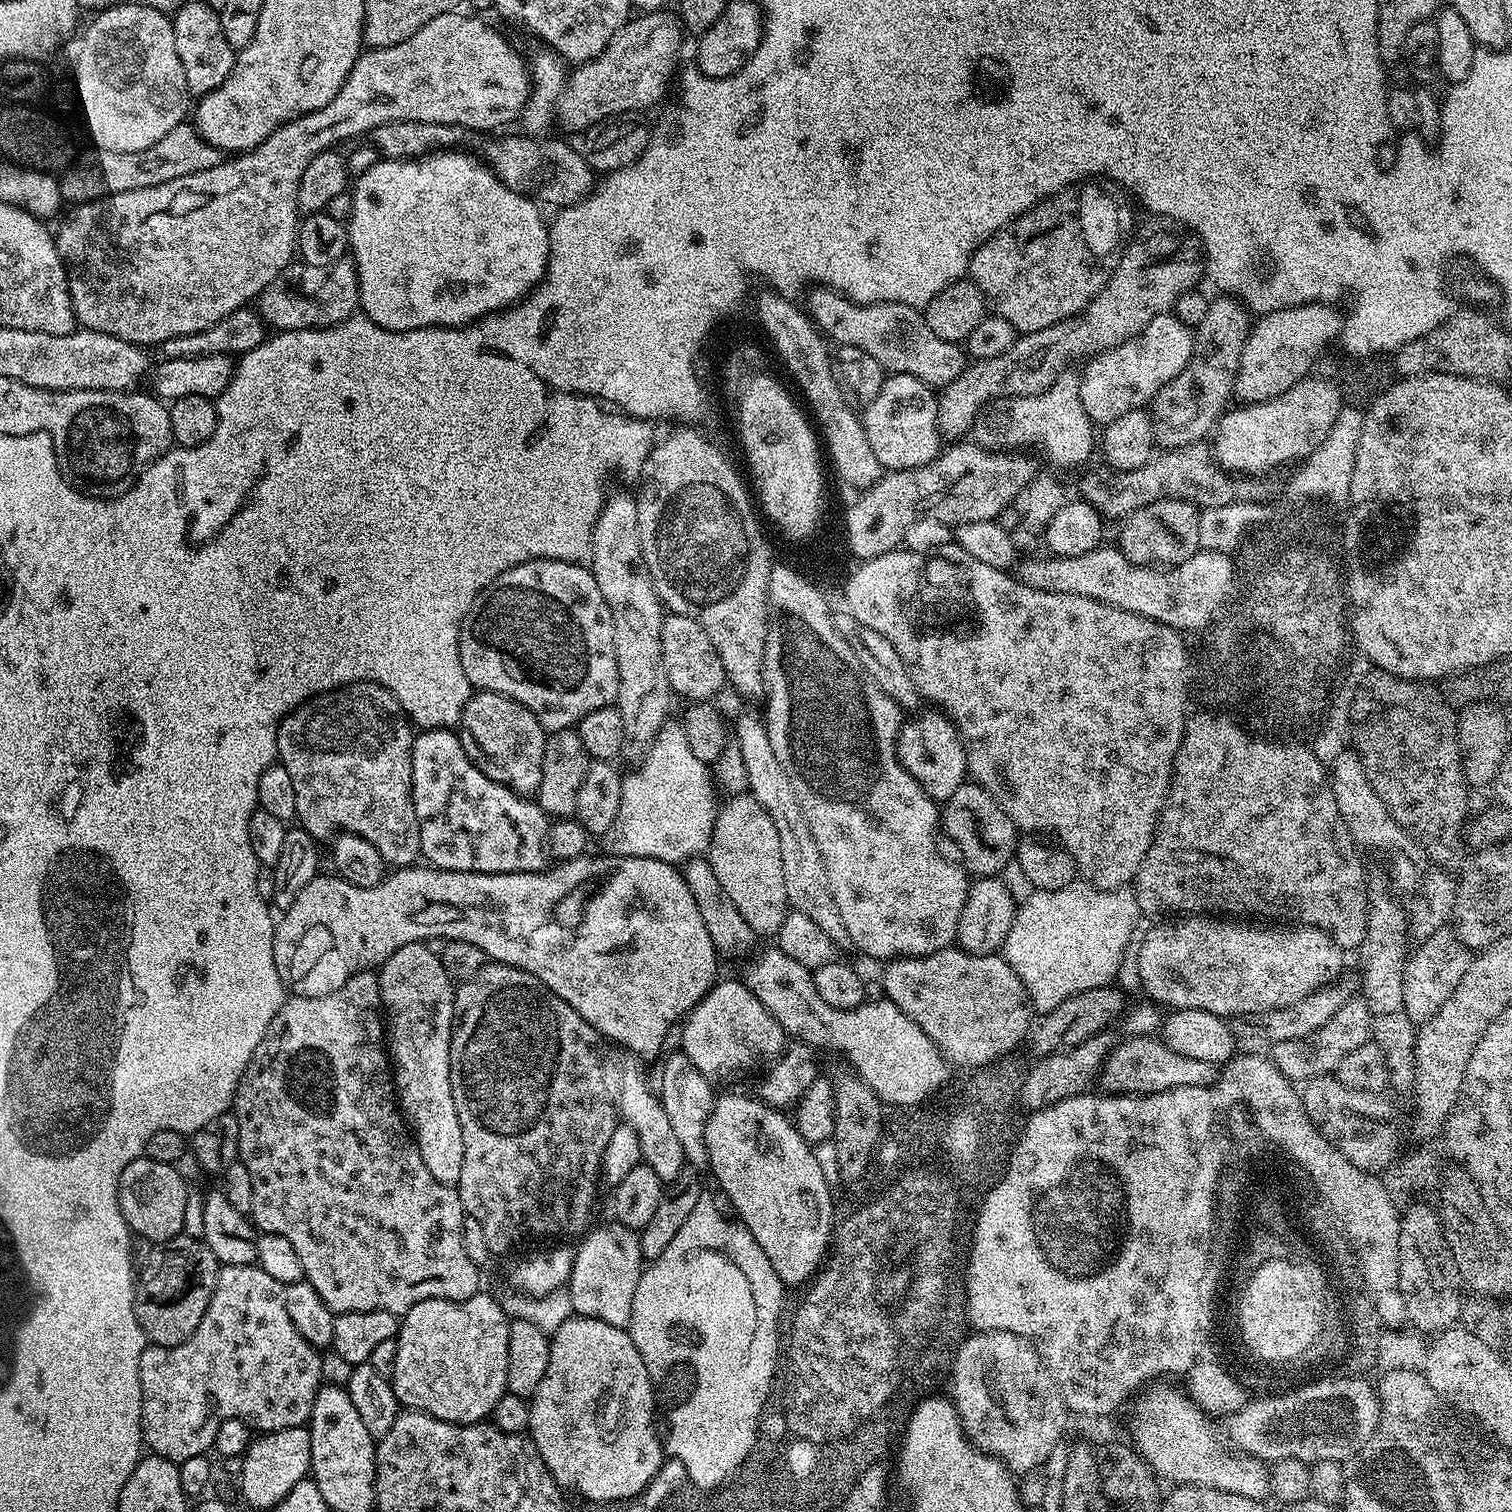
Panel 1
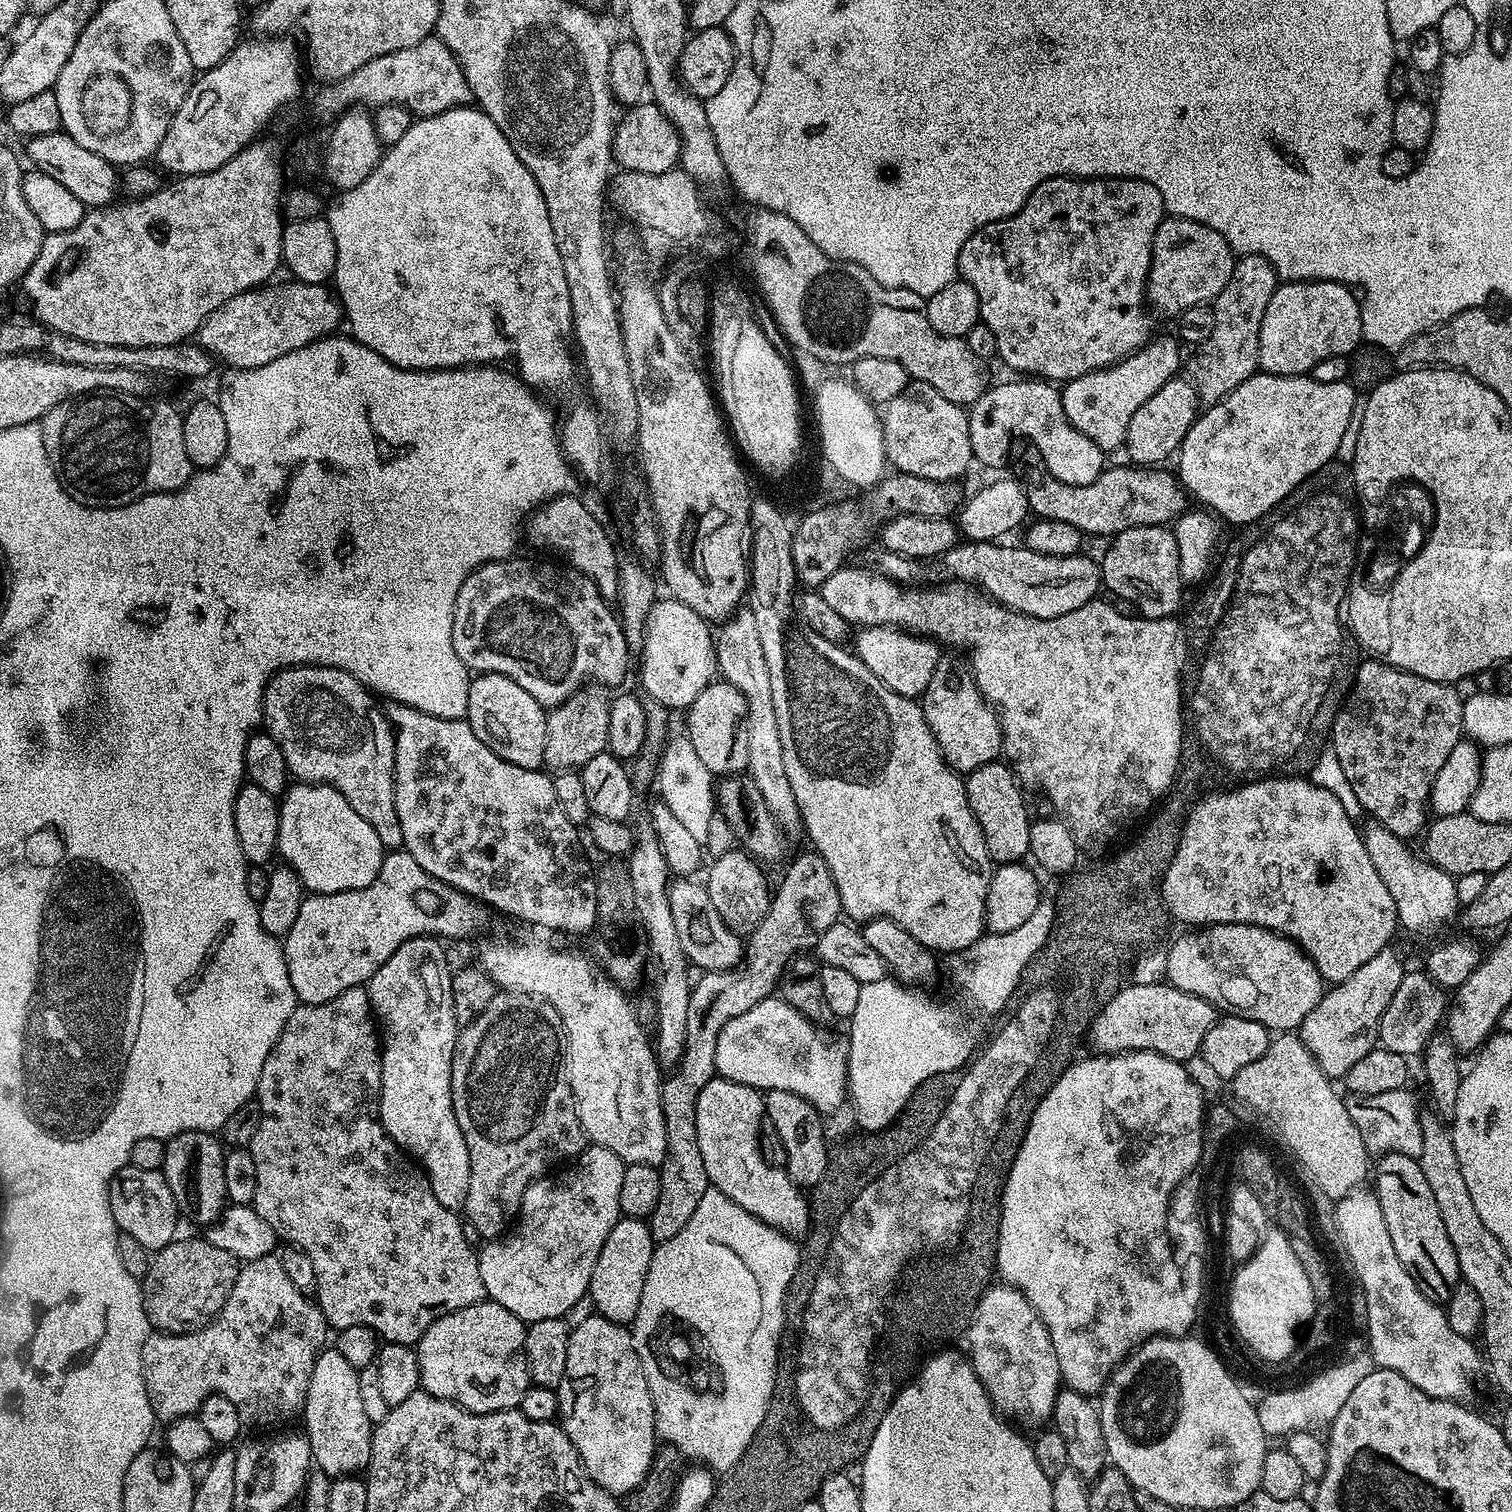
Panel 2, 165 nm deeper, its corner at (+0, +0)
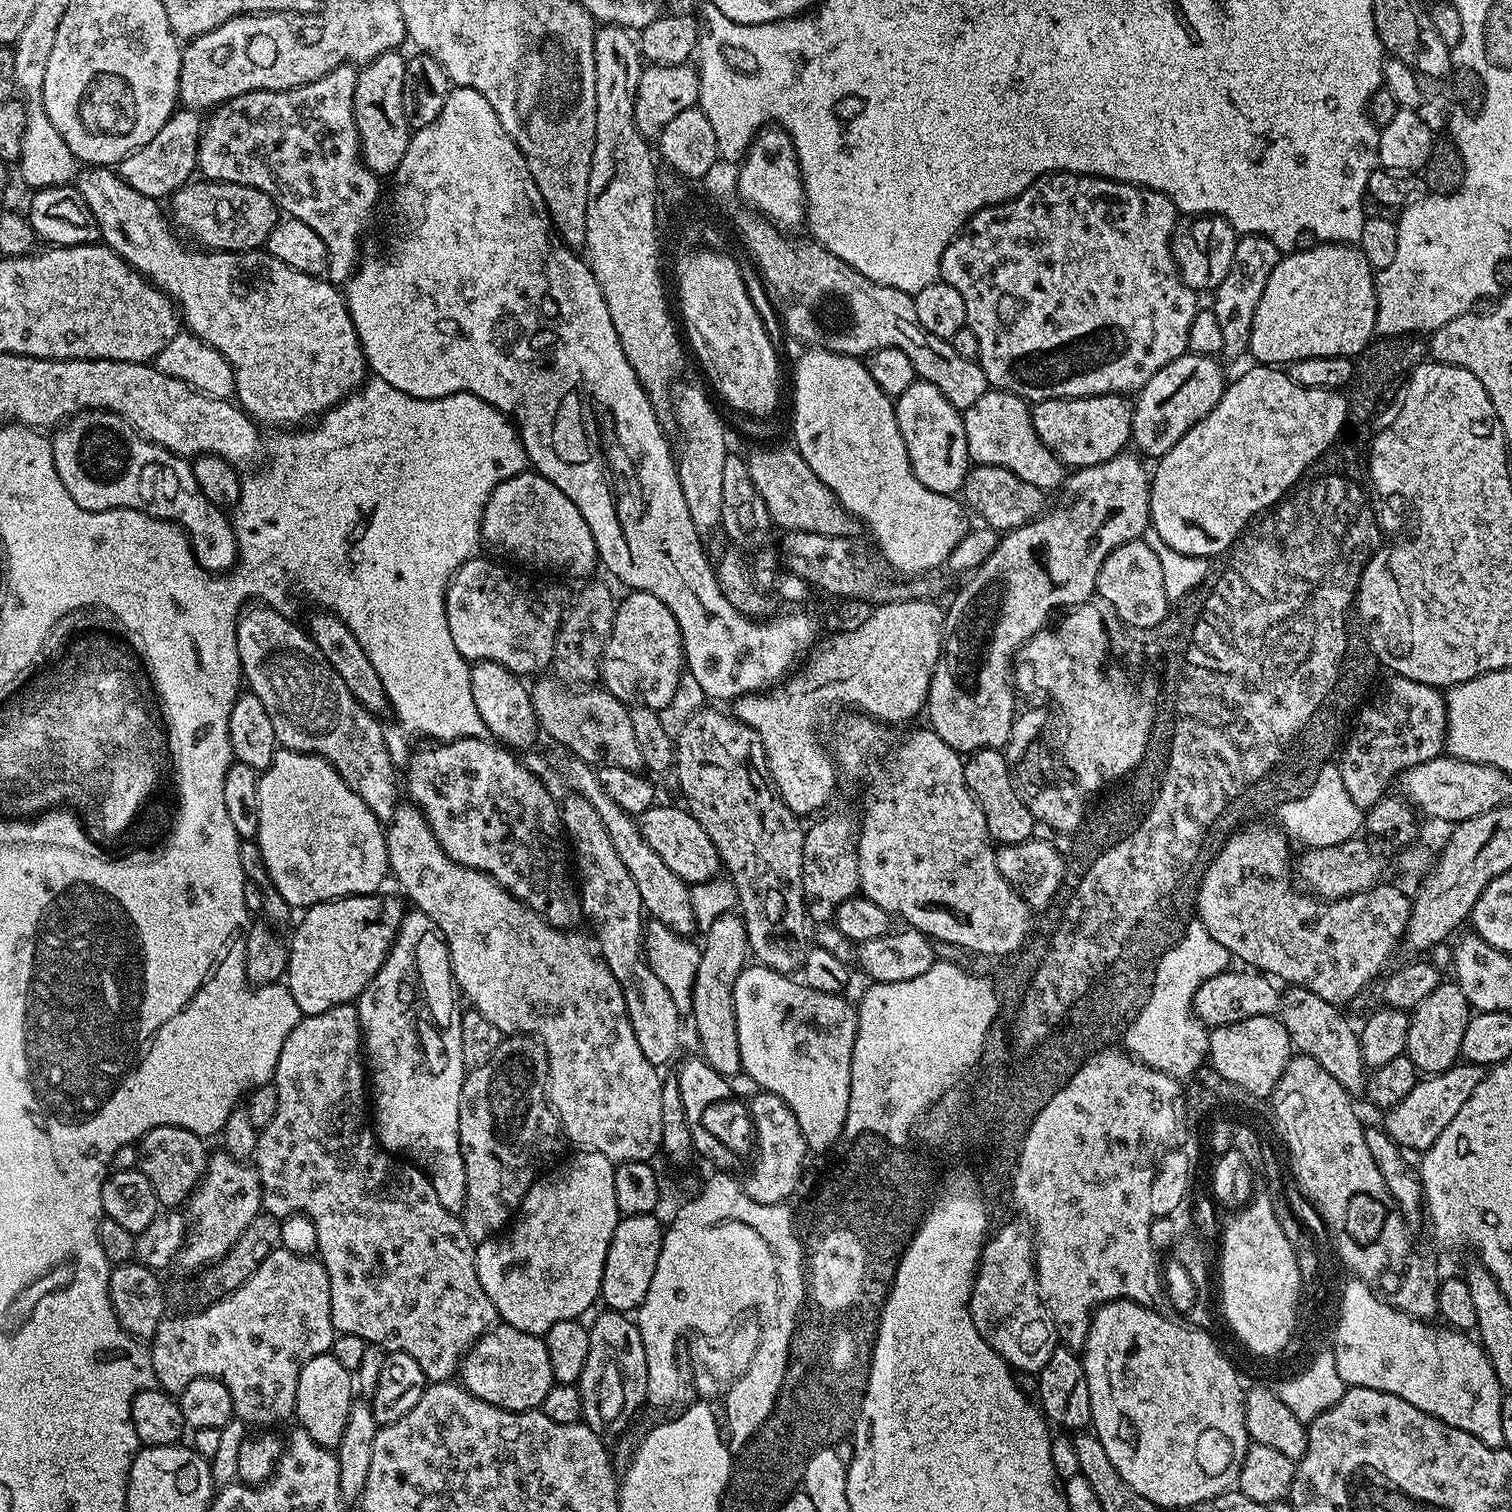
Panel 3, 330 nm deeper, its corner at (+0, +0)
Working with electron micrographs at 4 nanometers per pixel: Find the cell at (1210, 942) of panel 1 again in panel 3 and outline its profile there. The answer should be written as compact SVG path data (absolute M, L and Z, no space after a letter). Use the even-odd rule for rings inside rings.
M1295 986L1287 991L1280 1002L1278 1019L1286 1026L1293 1049L1301 1056L1314 1058L1314 1062L1318 1062L1318 1066L1322 1066L1334 1082L1341 1084L1349 1096L1363 1097L1366 1092L1366 1069L1357 1029L1348 1025L1347 1018L1340 1013L1343 1011L1337 1005L1318 998L1318 994Z

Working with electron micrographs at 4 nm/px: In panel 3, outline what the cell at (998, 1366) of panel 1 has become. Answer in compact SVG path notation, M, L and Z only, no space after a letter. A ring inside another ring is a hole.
M1004 1224L991 1233L980 1253L980 1267L976 1269L968 1308L972 1311L974 1326L978 1326L978 1334L986 1338L988 1345L1006 1363L1017 1373L1039 1374L1058 1347L1058 1337L1039 1293L1033 1237L1029 1229L1020 1224Z

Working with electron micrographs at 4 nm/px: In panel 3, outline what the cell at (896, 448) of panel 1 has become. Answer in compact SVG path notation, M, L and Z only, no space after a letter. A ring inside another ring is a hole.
M919 378L901 396L895 397L894 403L898 430L902 430L902 442L906 442L906 454L910 458L914 478L918 478L918 482L922 482L926 490L934 490L943 496L959 493L964 487L964 479L970 467L966 446L966 426L961 409L956 408L946 398L946 394L938 390L938 386Z

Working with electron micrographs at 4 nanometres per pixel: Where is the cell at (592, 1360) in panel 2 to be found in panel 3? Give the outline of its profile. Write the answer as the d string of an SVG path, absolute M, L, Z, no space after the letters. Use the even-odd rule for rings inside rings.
M605 1310L602 1314L602 1318L598 1318L598 1322L594 1322L594 1326L589 1331L588 1337L590 1338L590 1354L588 1355L588 1361L586 1366L582 1366L582 1374L578 1381L578 1387L580 1389L580 1397L582 1398L582 1420L583 1423L590 1425L595 1432L601 1434L607 1434L607 1432L620 1432L628 1423L632 1420L632 1415L639 1410L640 1407L645 1407L648 1391L646 1390L646 1382L648 1381L648 1375L646 1374L646 1350L642 1350L642 1334L638 1330L635 1319L631 1315L623 1312L614 1312L611 1310Z

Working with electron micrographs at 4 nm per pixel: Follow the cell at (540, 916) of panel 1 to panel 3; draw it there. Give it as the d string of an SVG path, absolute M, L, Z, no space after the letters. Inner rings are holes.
M399 895L383 896L344 896L341 900L313 904L301 915L304 917L301 918L292 940L290 936L286 987L290 990L294 1002L298 1002L303 1015L322 1014L322 1010L330 1010L339 1004L351 1004L359 1000L364 987L371 982L374 974L378 974L382 962L392 948L396 929L400 926L402 913L406 908L405 901Z

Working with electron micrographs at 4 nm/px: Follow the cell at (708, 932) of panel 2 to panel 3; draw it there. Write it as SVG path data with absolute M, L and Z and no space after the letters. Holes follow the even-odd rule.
M572 758L569 761L568 780L572 783L571 791L584 796L602 818L602 823L606 826L607 833L610 834L611 845L622 858L623 865L630 872L630 877L634 878L635 885L638 886L643 911L680 935L691 935L690 932L697 927L692 906L691 887L685 884L682 878L678 878L678 874L674 874L674 870L670 870L670 866L666 866L666 862L662 862L662 858L654 854L654 850L650 850L646 838L642 838L640 833L637 817L631 812L622 810L622 806L618 806L610 798L610 794L606 794L597 769L586 760Z

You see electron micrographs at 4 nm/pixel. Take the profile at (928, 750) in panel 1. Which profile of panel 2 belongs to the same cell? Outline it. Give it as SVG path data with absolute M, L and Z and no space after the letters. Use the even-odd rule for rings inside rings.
M941 655L938 666L934 666L934 678L930 678L930 686L924 691L922 707L946 762L955 772L967 774L978 770L978 766L994 764L1001 759L1004 739L1000 717L978 690L972 669L963 655Z

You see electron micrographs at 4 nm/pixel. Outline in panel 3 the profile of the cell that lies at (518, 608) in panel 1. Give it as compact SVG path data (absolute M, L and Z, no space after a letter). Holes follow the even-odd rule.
M473 558L461 564L444 593L450 638L465 660L493 660L521 678L552 663L556 631L566 611L564 588L548 580L531 580L504 564Z

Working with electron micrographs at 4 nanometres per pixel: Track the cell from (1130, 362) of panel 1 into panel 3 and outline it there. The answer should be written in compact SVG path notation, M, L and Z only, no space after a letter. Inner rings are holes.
M1123 395L1079 396L1038 400L1031 405L1038 438L1069 469L1098 466L1129 447L1132 438L1132 404Z

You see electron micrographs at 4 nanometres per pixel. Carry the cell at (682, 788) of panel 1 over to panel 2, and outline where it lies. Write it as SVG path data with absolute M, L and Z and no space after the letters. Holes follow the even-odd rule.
M686 734L673 735L664 745L660 754L658 765L658 788L660 784L659 799L670 806L670 811L686 826L692 837L701 842L707 841L710 834L710 818L717 815L718 805L714 797L714 777L710 770L694 751L694 745Z

